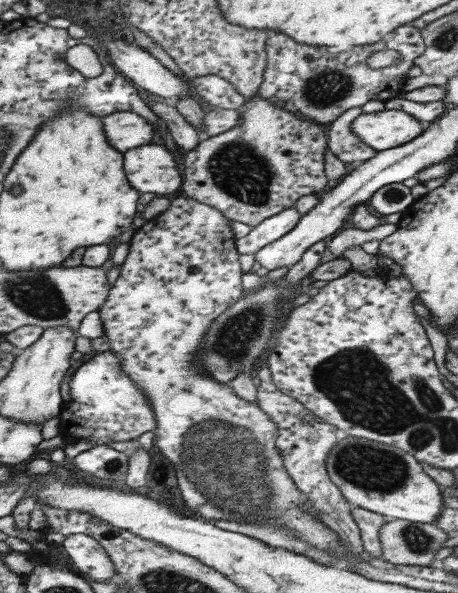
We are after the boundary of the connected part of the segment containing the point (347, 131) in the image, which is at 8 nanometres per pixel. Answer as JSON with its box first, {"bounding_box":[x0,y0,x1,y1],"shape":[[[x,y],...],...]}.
{"bounding_box":[329,107,377,165],"shape":[[[352,107],[331,125],[329,147],[340,160],[357,165],[374,157],[377,152],[353,131],[354,121],[361,116],[361,107]]]}

